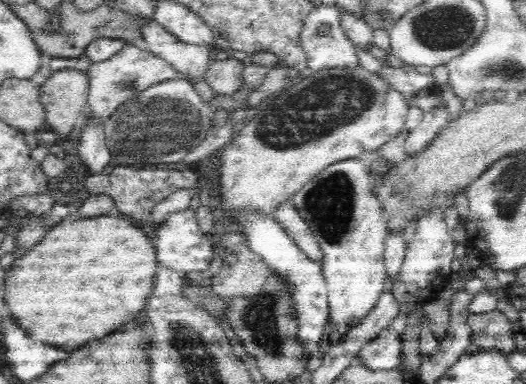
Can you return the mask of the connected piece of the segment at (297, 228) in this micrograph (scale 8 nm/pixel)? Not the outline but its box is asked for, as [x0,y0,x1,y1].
[274,199,320,261]

